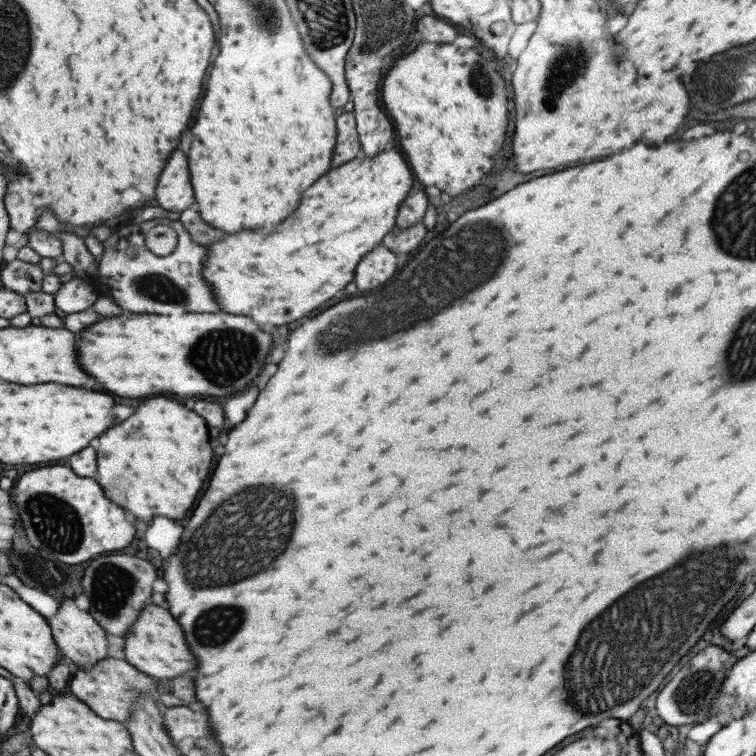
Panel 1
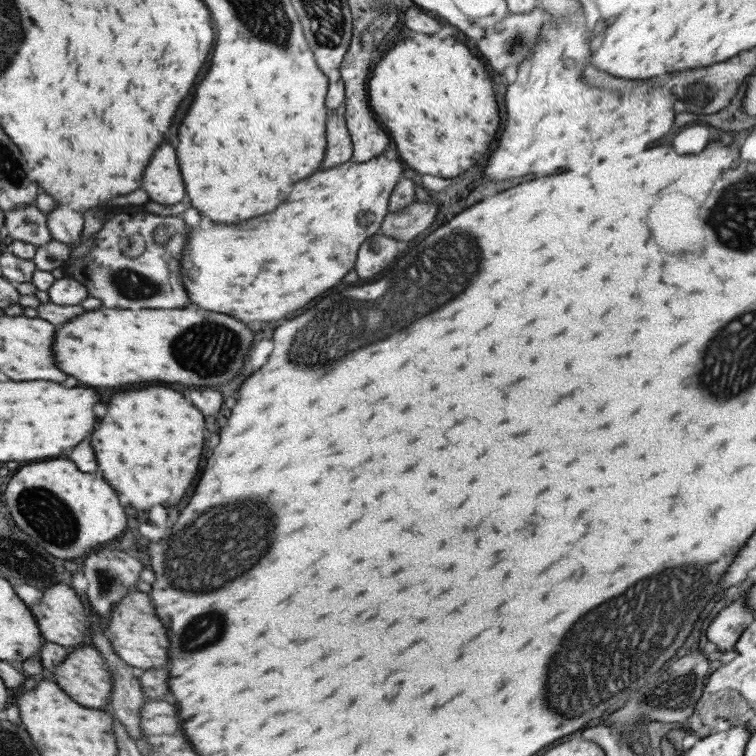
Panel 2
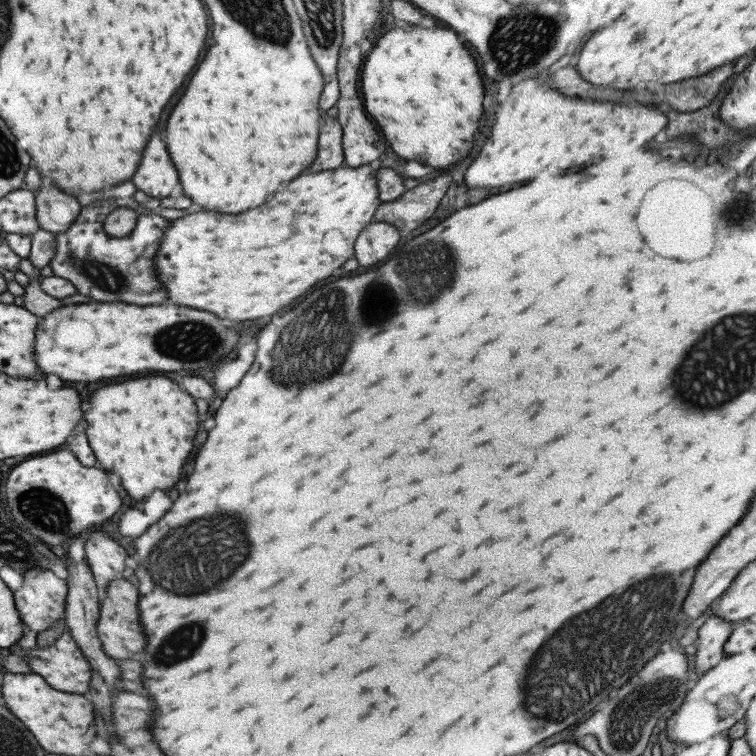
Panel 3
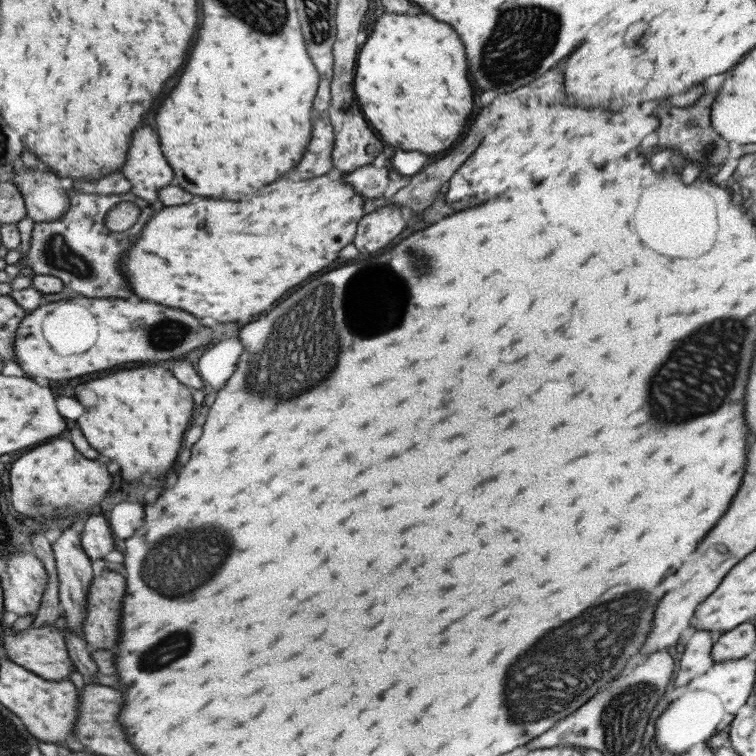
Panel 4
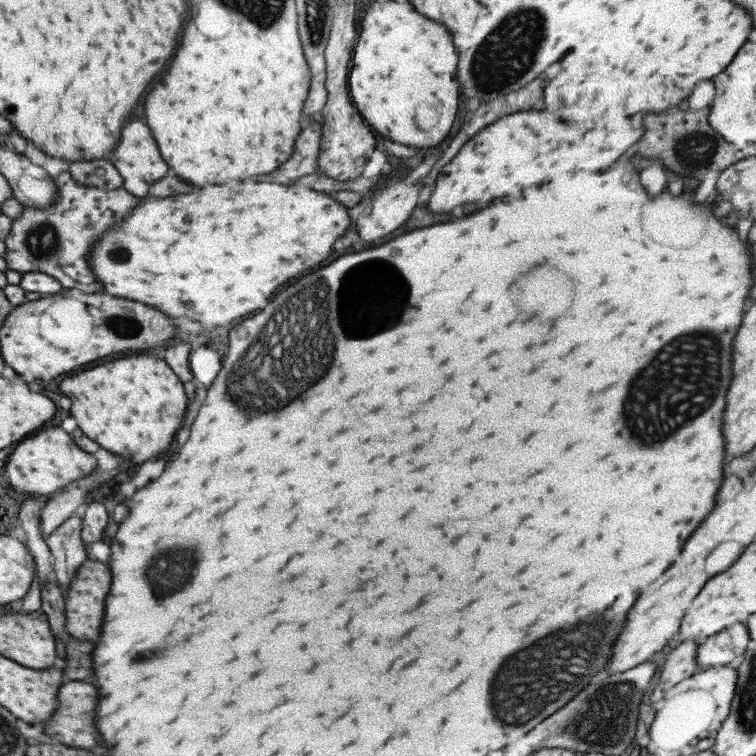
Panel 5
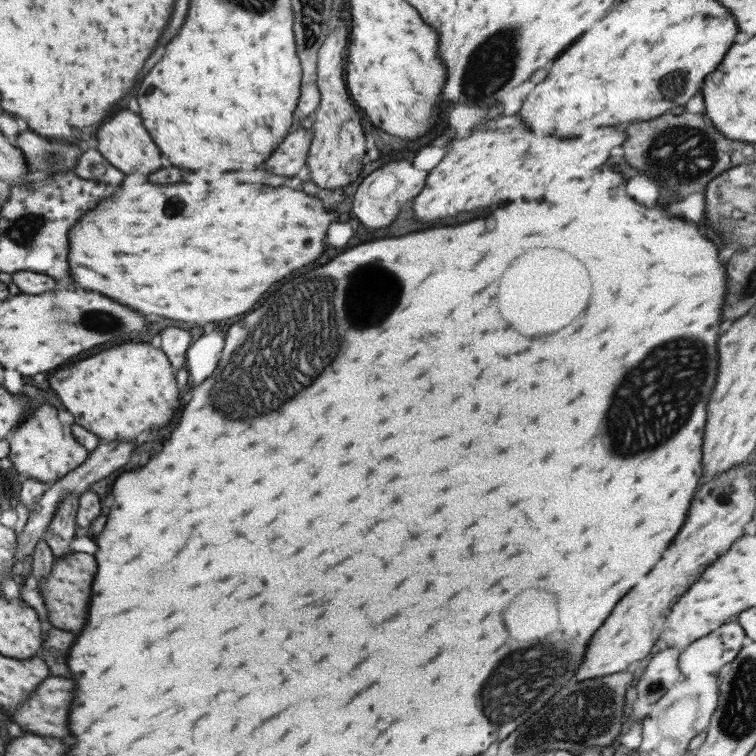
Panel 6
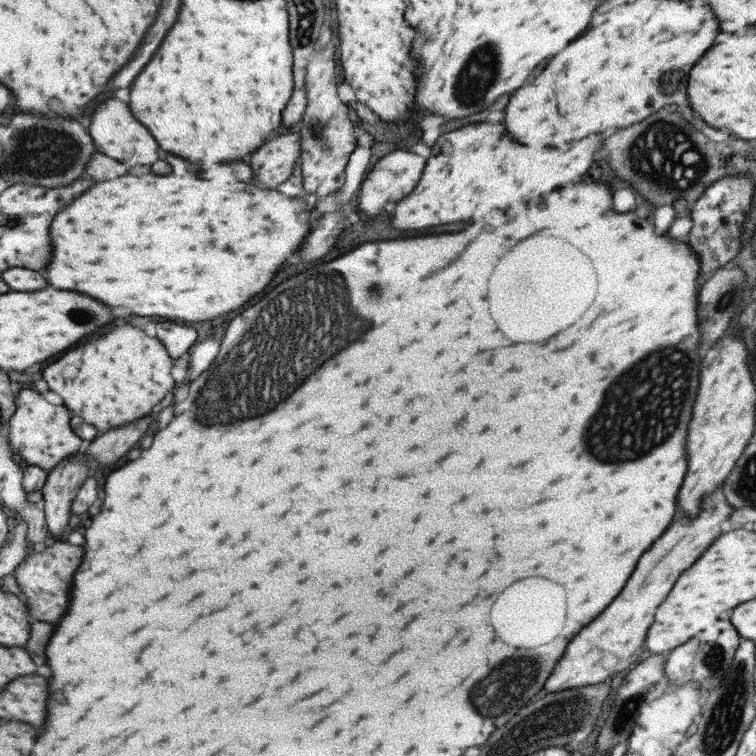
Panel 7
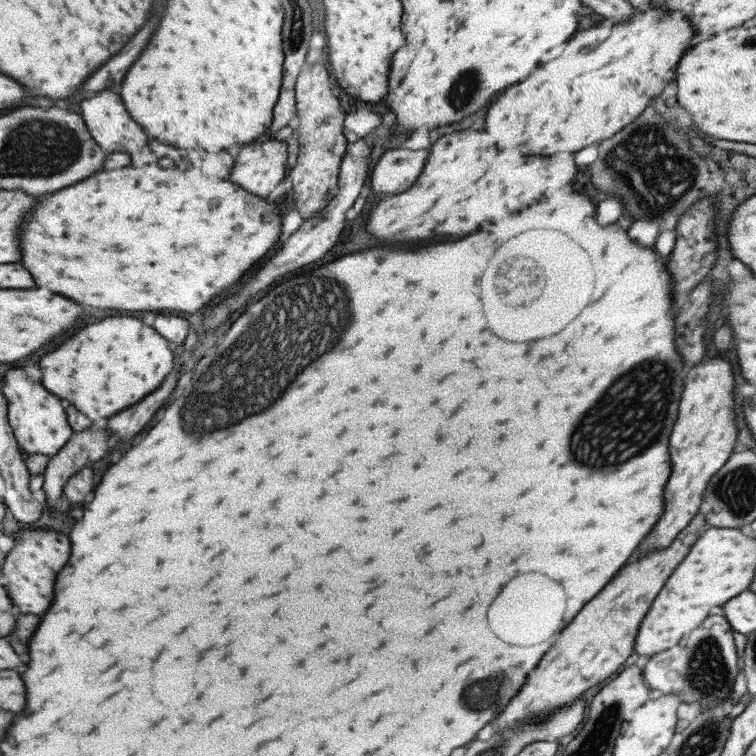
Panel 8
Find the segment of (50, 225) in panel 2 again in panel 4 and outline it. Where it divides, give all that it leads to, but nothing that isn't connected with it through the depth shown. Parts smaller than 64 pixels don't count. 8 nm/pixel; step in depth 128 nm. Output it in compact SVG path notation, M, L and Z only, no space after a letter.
M15 170L13 183L21 190L27 216L34 222L60 220L70 207L69 195L52 171Z

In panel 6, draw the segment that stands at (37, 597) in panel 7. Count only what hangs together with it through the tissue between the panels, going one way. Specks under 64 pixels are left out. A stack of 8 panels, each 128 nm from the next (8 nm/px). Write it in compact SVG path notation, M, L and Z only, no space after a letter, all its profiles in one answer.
M73 551L62 558L55 558L52 574L48 574L44 580L40 580L40 584L36 584L46 605L48 619L54 627L68 632L74 632L76 628L76 632L80 632L86 626L96 570L98 564L90 554Z

